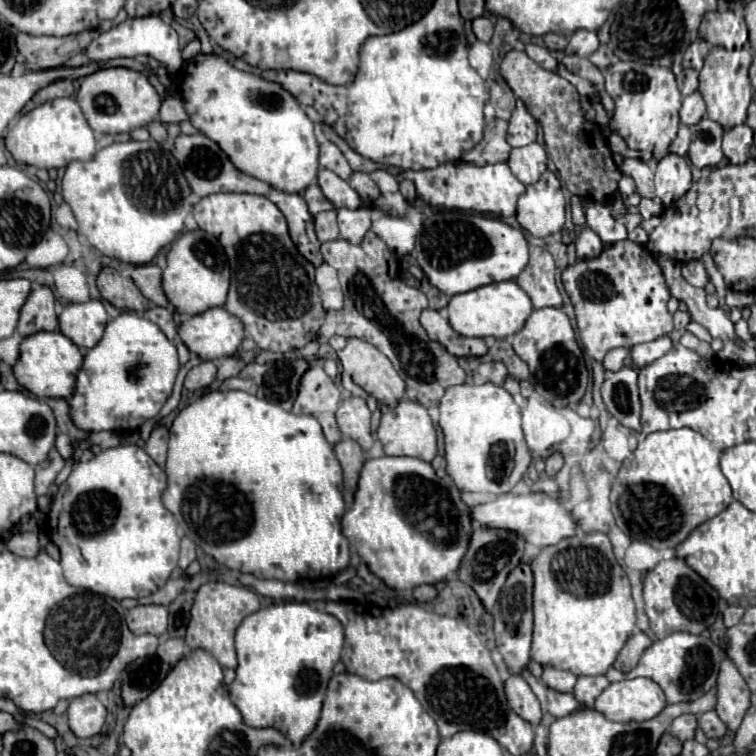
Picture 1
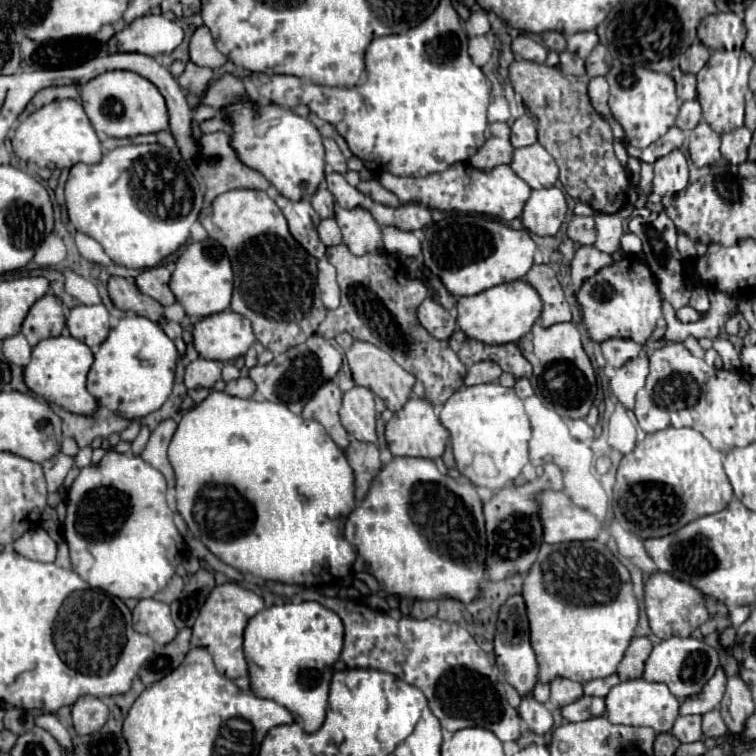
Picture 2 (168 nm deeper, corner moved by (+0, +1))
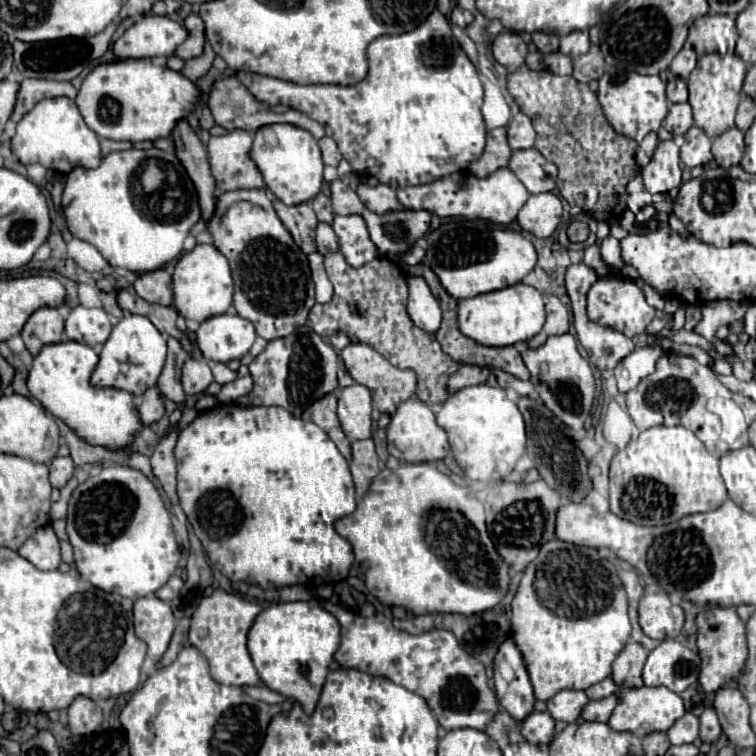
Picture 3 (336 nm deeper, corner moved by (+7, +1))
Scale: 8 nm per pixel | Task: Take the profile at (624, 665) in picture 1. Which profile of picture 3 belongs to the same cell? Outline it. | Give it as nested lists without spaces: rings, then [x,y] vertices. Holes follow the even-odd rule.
[[[627,643],[613,661],[613,681],[625,687],[641,687],[641,669],[649,651],[639,643]]]

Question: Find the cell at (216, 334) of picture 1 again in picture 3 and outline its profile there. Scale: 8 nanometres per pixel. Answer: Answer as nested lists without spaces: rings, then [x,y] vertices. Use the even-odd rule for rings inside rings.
[[[229,313],[203,321],[195,331],[195,343],[203,357],[221,363],[241,359],[251,349],[255,337],[251,321]]]

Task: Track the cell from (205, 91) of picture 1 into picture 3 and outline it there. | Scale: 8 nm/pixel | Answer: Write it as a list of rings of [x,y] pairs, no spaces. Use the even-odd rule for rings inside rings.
[[[291,123],[259,127],[255,131],[249,155],[257,169],[261,171],[267,189],[271,189],[275,197],[281,199],[285,205],[299,205],[311,201],[319,193],[323,181],[323,161],[317,139],[309,131]]]

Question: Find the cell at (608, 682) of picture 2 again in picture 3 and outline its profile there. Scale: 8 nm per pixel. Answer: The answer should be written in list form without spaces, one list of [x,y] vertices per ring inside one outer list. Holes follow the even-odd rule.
[[[607,677],[607,679],[603,679],[603,681],[595,683],[595,685],[591,685],[589,689],[585,689],[585,693],[587,693],[589,699],[603,699],[603,697],[613,695],[615,691],[617,691],[617,685],[613,683],[611,677]]]

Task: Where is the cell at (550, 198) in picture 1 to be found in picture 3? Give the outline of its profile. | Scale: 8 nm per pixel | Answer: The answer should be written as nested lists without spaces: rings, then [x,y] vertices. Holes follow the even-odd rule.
[[[555,193],[529,195],[527,203],[517,215],[521,229],[535,237],[551,237],[561,221],[561,201]]]

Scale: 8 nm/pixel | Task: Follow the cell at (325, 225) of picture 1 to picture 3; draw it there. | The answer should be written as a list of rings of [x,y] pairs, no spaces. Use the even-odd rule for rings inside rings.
[[[319,223],[317,225],[317,235],[315,235],[315,243],[317,243],[317,251],[321,255],[333,253],[339,249],[337,245],[337,235],[333,231],[333,227],[329,223]]]

